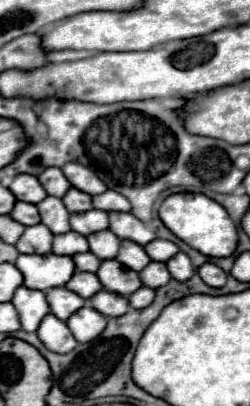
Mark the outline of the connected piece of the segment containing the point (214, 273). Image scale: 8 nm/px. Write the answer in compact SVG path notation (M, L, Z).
M205 262L197 272L203 278L203 282L209 284L209 286L213 286L213 288L221 288L225 284L225 280L227 280L225 272L219 266L211 264L211 262Z

